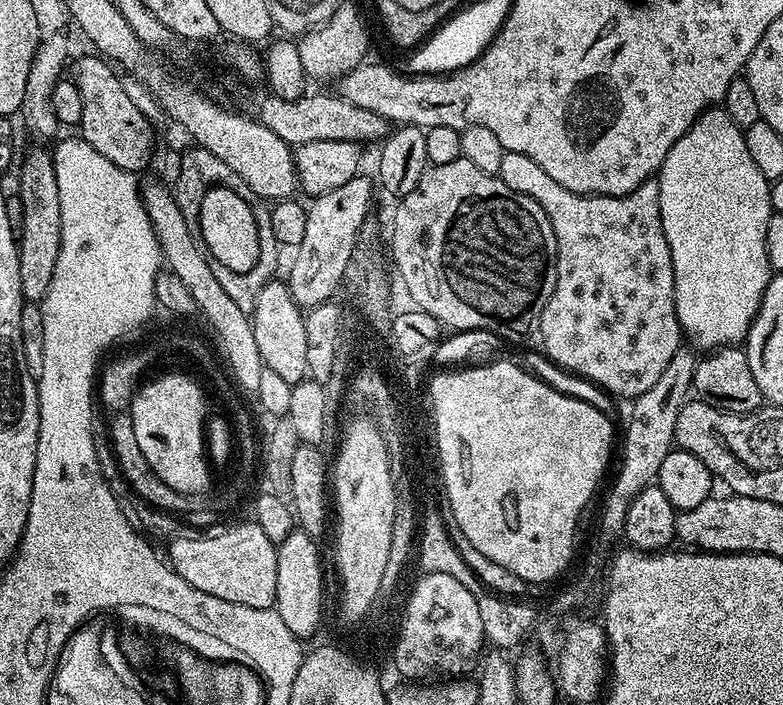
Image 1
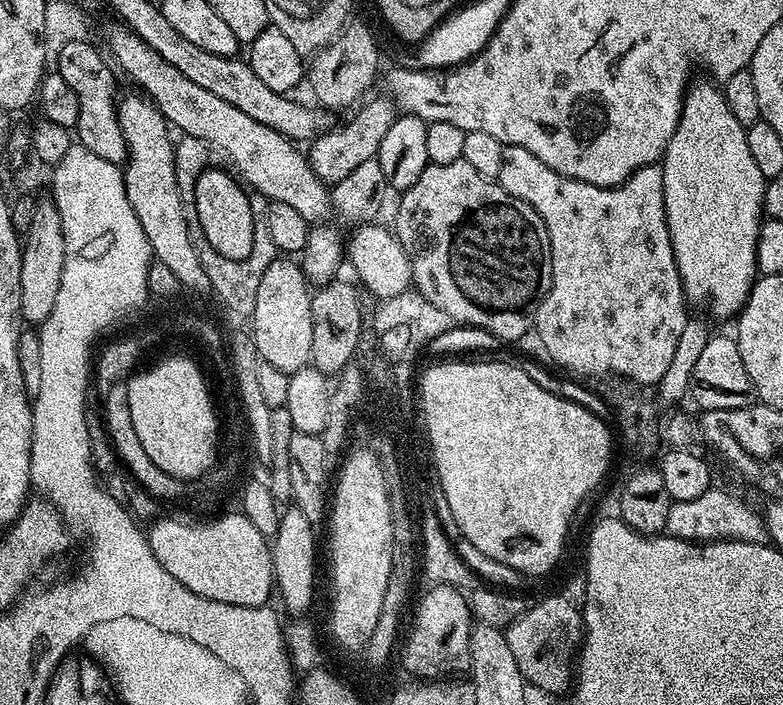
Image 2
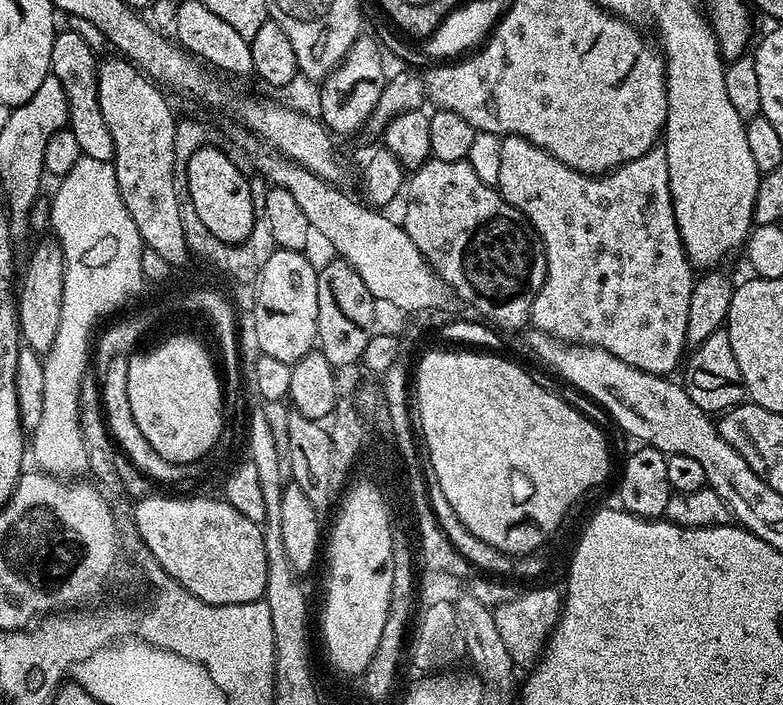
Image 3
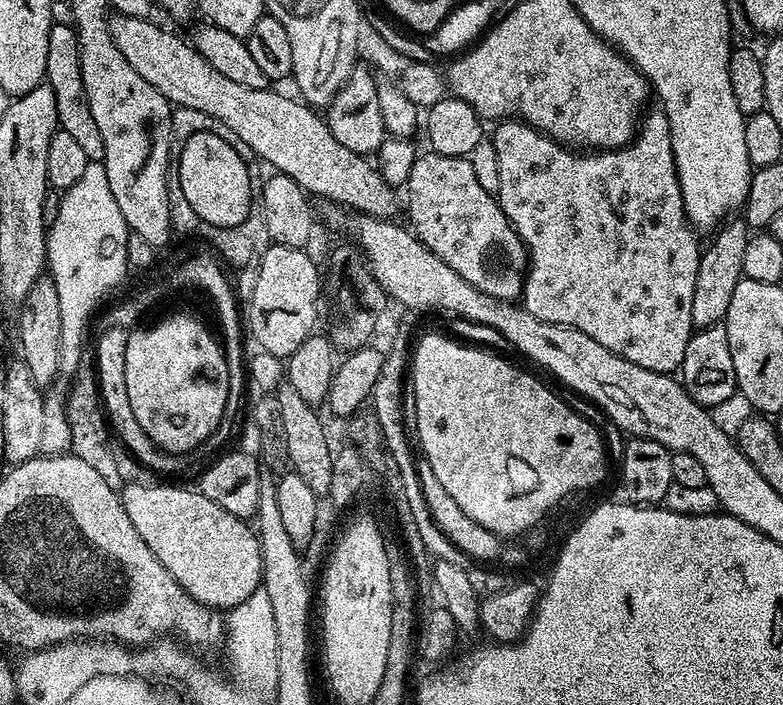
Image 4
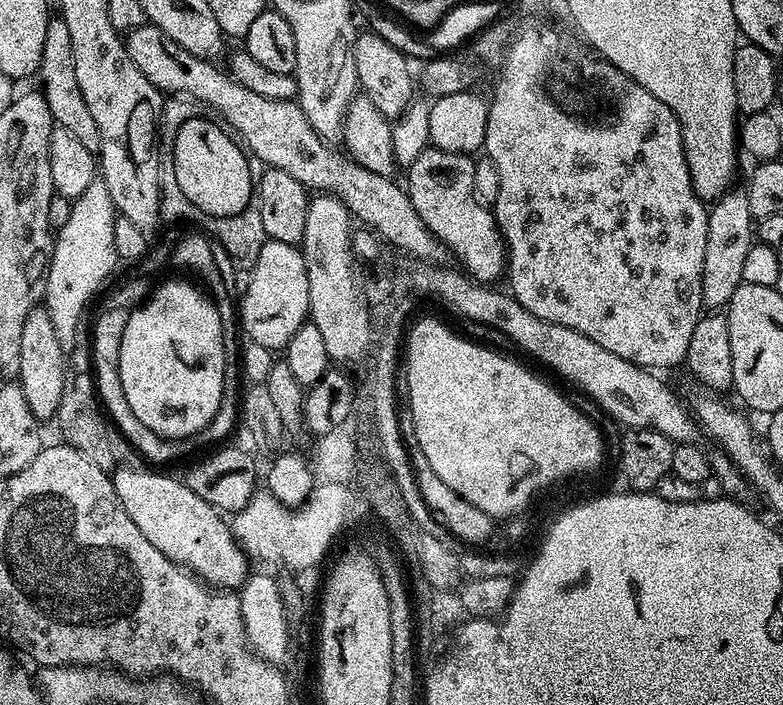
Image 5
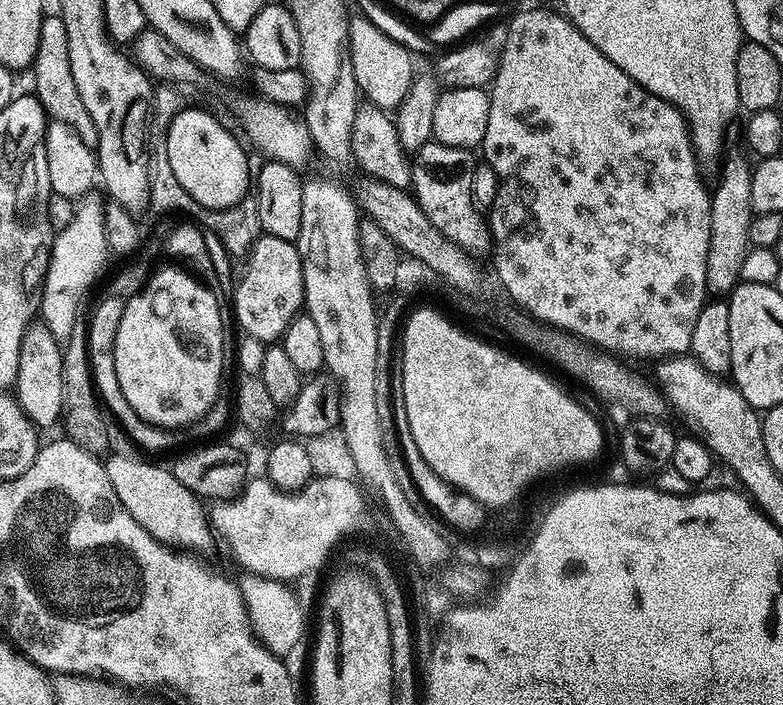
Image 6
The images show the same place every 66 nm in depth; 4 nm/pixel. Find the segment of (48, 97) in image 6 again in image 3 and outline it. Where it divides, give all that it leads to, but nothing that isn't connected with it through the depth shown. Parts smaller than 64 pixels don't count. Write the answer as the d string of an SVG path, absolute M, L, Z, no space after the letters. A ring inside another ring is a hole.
M57 31L54 38L54 50L50 50L52 63L51 75L62 82L62 90L66 90L68 103L68 127L71 128L74 138L78 138L81 153L90 158L111 161L112 139L110 130L98 106L98 86L96 85L96 67L98 56L92 53L88 40L76 32Z

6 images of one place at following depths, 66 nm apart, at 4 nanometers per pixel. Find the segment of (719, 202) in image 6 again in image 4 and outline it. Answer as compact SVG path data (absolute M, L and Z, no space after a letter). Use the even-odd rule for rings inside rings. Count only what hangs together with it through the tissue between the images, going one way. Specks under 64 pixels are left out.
M732 218L715 229L713 236L716 237L701 251L698 278L694 278L694 303L690 309L693 329L723 324L726 310L730 310L730 298L738 282L744 279L742 257L746 254L749 235L750 229L743 219Z

